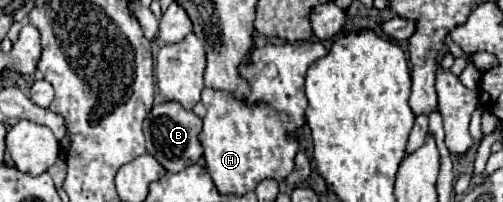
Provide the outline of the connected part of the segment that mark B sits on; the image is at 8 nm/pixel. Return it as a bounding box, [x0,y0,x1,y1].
[143,100,203,172]

